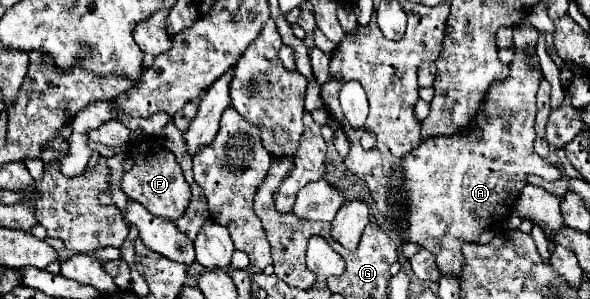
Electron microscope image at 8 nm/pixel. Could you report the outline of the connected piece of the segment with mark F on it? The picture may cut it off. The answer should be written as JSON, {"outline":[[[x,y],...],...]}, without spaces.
{"outline":[[[148,140],[148,142],[142,142],[142,144],[132,144],[130,146],[130,156],[134,158],[134,166],[132,166],[130,172],[126,172],[122,176],[124,194],[130,200],[140,202],[154,216],[168,218],[172,222],[178,220],[190,204],[190,186],[184,180],[182,168],[176,162],[174,154],[160,148],[158,142]]]}

